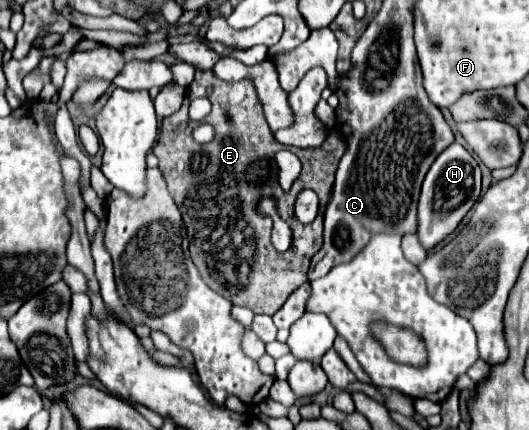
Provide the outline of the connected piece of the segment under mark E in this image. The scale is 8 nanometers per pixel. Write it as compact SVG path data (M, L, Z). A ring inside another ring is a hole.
M198 72L194 82L188 86L186 98L182 108L164 118L162 120L162 128L158 134L158 140L152 148L152 152L158 158L158 168L160 172L166 176L168 182L168 190L174 198L174 202L178 204L180 212L182 212L182 220L186 224L186 232L188 232L188 240L190 240L190 256L192 262L196 264L202 280L216 290L218 294L222 294L224 298L228 298L232 304L236 306L246 306L250 308L254 314L270 314L274 316L278 312L278 308L286 302L286 298L300 286L306 282L306 272L310 266L312 256L320 250L322 246L322 220L324 220L324 210L332 192L332 184L334 184L334 174L338 168L338 162L346 150L346 144L342 140L342 135L336 129L331 129L322 145L322 148L310 148L310 150L302 150L302 148L290 148L290 152L294 152L300 162L302 162L302 172L298 176L298 180L292 184L290 192L284 192L278 184L278 168L274 162L274 154L278 150L284 150L286 146L276 142L276 138L272 136L272 130L268 128L266 120L264 120L264 112L260 108L260 102L256 100L256 92L252 88L250 82L238 82L238 84L224 84L224 80L218 80L212 72ZM194 98L208 98L212 102L212 112L204 118L206 124L214 126L214 138L212 142L206 144L198 144L192 138L192 130L196 128L196 124L188 124L184 130L180 128L182 122L188 120L188 106ZM304 188L312 188L318 198L320 198L320 212L316 216L316 220L312 224L302 224L298 222L298 218L294 216L294 200L298 196L300 190ZM262 196L274 196L278 200L278 216L292 228L292 246L288 252L278 252L272 242L270 242L270 234L272 234L272 220L270 218L262 218L256 212L256 202ZM252 240L252 248L244 250L244 246Z

